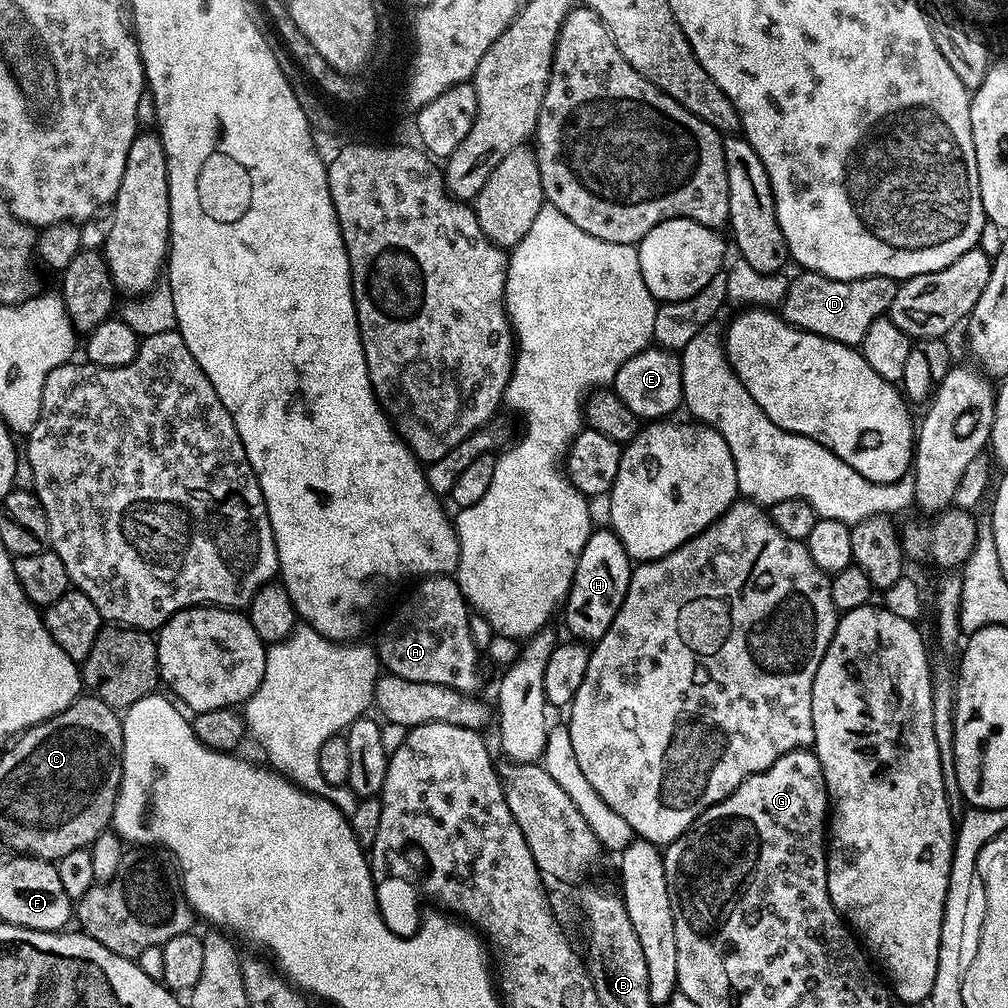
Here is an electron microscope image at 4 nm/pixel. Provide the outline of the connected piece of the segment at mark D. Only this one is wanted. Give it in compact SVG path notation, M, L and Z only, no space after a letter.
M807 270L799 274L801 276L791 277L788 292L784 295L784 319L803 332L813 332L853 346L862 342L866 330L870 330L870 322L887 313L898 287L897 281L885 276L835 280Z

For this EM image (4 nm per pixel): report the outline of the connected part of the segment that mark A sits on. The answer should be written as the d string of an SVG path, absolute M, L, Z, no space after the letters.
M451 575L425 576L392 616L378 643L381 665L391 675L410 682L450 686L459 692L479 693L480 656L468 621L470 605Z

